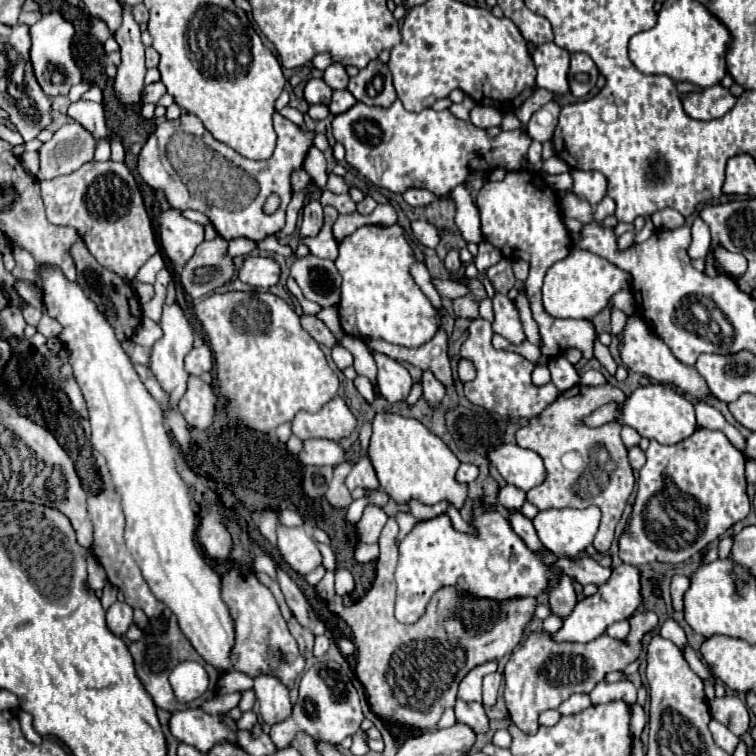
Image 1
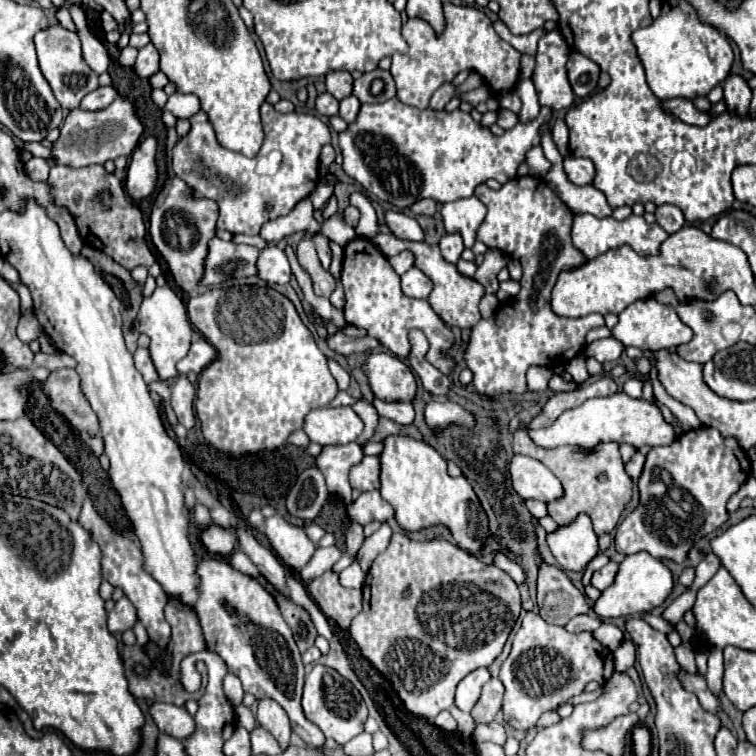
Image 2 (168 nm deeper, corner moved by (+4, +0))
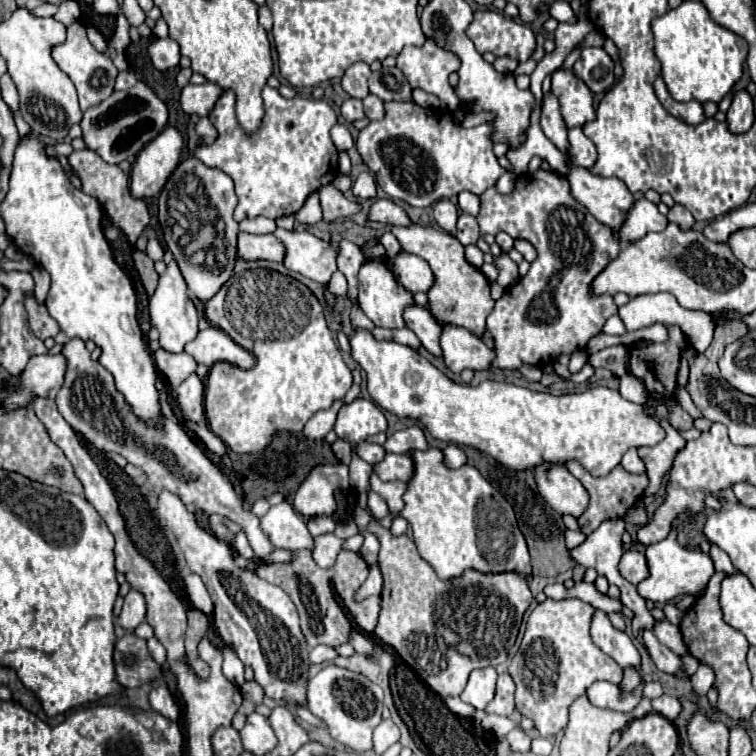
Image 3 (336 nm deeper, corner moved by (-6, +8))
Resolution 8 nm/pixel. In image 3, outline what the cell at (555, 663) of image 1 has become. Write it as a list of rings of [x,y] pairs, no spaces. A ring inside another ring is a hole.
[[[547,599],[529,615],[521,647],[509,665],[509,675],[517,685],[517,711],[533,721],[541,737],[553,737],[567,727],[567,709],[571,701],[583,695],[591,683],[599,679],[621,683],[623,679],[623,669],[591,641],[589,627],[593,613],[595,607],[579,599]]]

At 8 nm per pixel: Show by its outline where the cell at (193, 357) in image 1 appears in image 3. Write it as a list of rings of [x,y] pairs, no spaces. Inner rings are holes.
[[[211,325],[207,329],[201,329],[199,335],[185,345],[185,351],[193,355],[197,363],[203,363],[207,367],[219,361],[227,361],[239,365],[241,369],[251,369],[255,363],[249,351],[239,347],[225,331]]]

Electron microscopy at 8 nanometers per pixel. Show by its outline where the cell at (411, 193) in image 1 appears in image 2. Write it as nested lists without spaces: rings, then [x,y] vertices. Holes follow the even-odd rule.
[[[433,199],[415,201],[409,209],[411,209],[411,213],[415,213],[415,215],[433,215],[433,213],[435,213],[435,201],[433,201]]]

